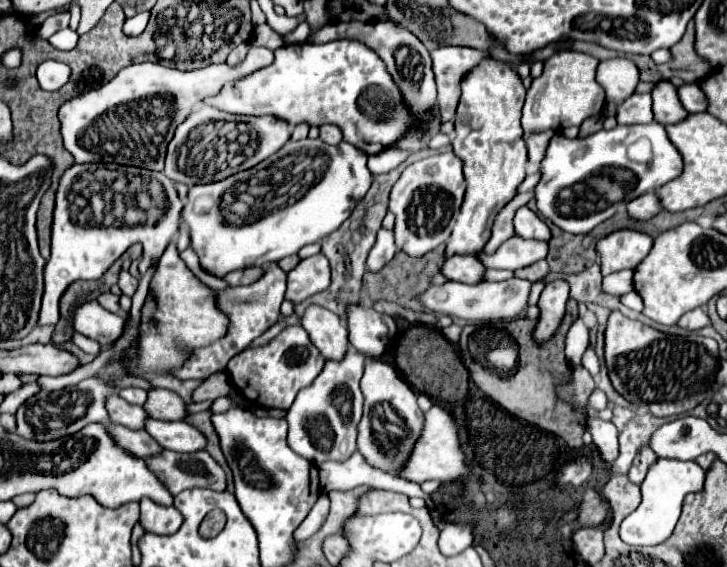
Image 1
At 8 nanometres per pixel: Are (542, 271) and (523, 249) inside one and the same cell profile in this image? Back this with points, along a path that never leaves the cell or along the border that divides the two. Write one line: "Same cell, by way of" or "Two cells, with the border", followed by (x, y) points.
Two cells, with the border (514, 271), (516, 271), (518, 268), (525, 268), (526, 266), (530, 266), (530, 264), (534, 264), (535, 261), (546, 259)

